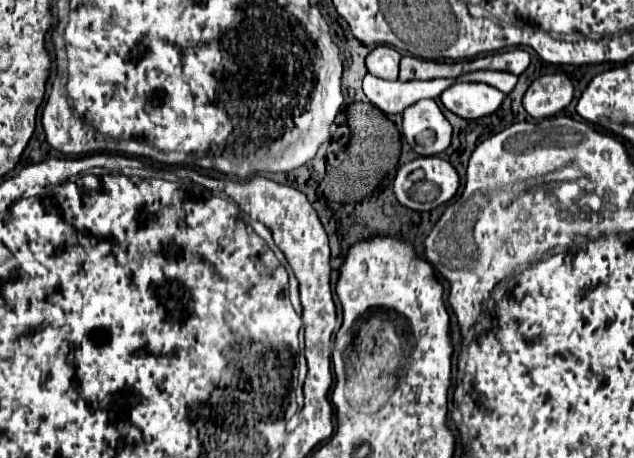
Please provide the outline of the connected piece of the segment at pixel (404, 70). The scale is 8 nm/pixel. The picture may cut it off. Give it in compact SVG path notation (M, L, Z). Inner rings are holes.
M405 55L401 57L399 79L437 79L437 77L461 75L463 71L465 71L463 61L441 63L441 61L425 61L419 57Z

